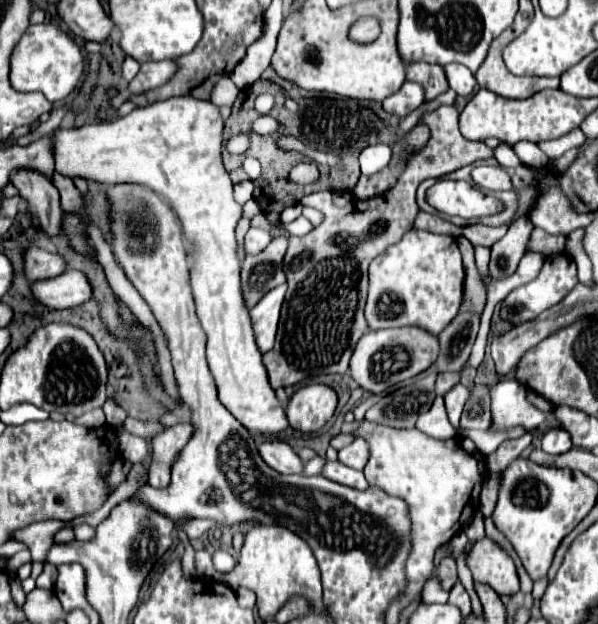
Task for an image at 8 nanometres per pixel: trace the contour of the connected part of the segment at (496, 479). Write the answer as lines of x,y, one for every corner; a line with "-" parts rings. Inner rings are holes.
490,472
488,478
484,480
482,494
480,494
480,510
484,517
491,517
498,500
498,484
500,484
502,472

